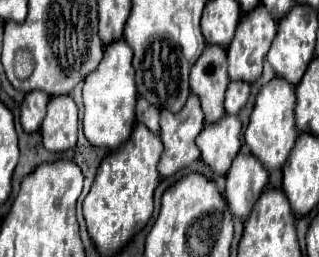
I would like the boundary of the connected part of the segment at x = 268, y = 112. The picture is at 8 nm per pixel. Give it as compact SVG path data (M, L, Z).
M278 76L274 80L270 80L256 96L248 128L244 132L244 140L250 148L250 152L256 158L260 158L260 162L270 172L284 166L284 162L290 156L290 150L298 138L298 130L294 124L294 106L296 106L294 86L290 86L284 78L278 78Z

